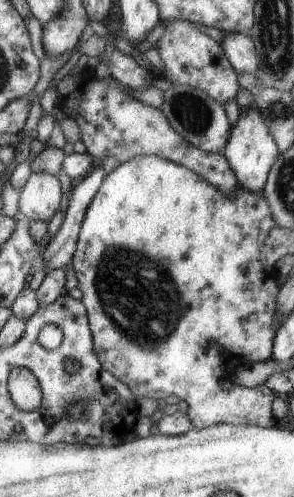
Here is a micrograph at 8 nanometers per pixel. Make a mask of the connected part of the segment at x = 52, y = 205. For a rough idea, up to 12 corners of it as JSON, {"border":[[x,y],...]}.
{"border":[[33,171],[17,197],[21,215],[48,223],[62,185]]}

